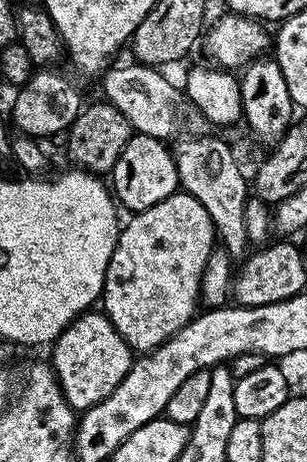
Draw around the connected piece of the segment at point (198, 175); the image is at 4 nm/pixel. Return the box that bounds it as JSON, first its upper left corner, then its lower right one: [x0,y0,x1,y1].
[173,134,249,259]

